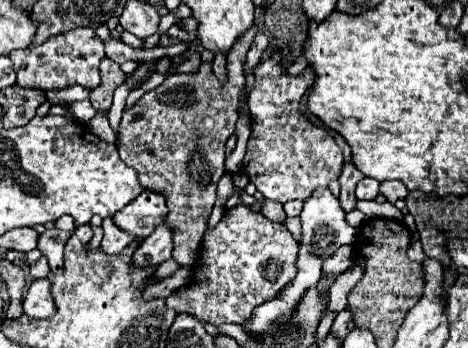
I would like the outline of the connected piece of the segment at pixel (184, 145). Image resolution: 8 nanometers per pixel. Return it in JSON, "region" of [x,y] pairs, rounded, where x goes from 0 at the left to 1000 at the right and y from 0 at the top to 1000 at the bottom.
{"region":[[[541,78],[489,147],[489,233],[481,244],[459,227],[447,181],[434,181],[417,216],[357,216],[335,256],[310,267],[284,313],[263,328],[254,356],[248,417],[259,463],[293,491],[310,543],[357,572],[361,618],[353,641],[370,664],[370,744],[387,767],[417,761],[438,635],[459,583],[464,526],[481,491],[481,411],[511,342],[506,307],[524,250],[519,175],[545,95],[549,83]]]}

